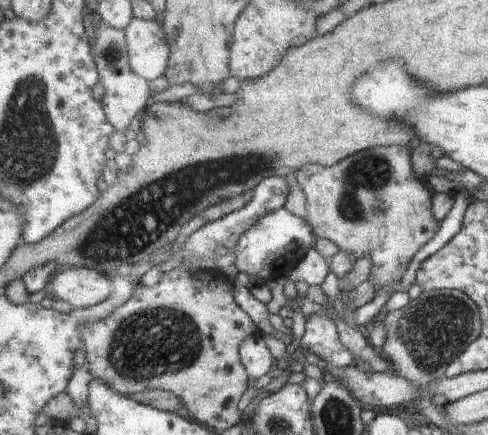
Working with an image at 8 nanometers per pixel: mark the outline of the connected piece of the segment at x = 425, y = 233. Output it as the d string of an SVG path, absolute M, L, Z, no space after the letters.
M389 145L389 146L378 146L373 147L364 151L356 152L347 158L344 158L341 162L326 167L323 165L315 165L309 163L303 168L300 168L295 176L298 178L299 184L302 186L302 189L305 191L306 197L308 198L308 217L310 224L314 229L315 235L326 238L329 241L332 241L341 251L347 251L351 253L356 260L358 258L368 258L370 261L374 262L374 269L372 270L372 275L370 276L371 282L377 288L381 288L389 282L399 282L405 274L405 270L409 268L409 262L411 258L429 242L433 240L437 234L437 230L440 229L441 223L437 224L435 220L435 196L421 184L424 183L424 178L417 179L415 174L413 174L413 159L414 152L410 152L409 147L402 147L401 145Z

